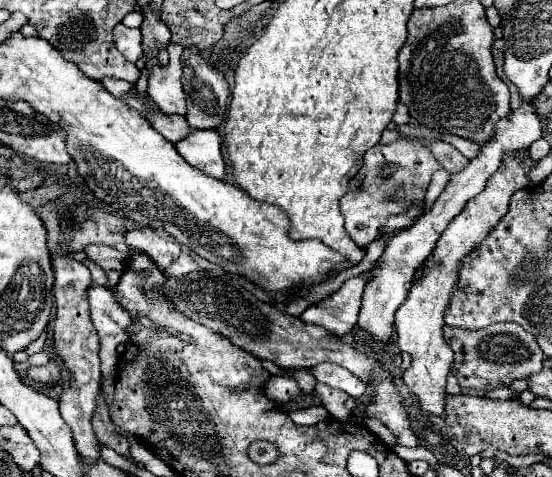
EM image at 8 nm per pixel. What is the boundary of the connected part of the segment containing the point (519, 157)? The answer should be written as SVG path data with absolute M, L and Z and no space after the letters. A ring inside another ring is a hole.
M525 149L509 151L501 159L501 167L487 179L485 189L467 201L463 211L447 225L441 233L435 251L425 261L421 277L411 285L407 299L395 313L395 331L399 335L399 349L413 357L411 367L405 371L403 381L415 395L425 411L443 415L443 391L445 379L449 375L449 367L453 363L453 349L443 339L443 325L445 325L445 311L451 305L453 293L459 289L459 271L463 259L471 255L491 233L491 229L499 223L499 219L509 209L509 199L515 191L529 187L529 171L535 167L533 159Z

